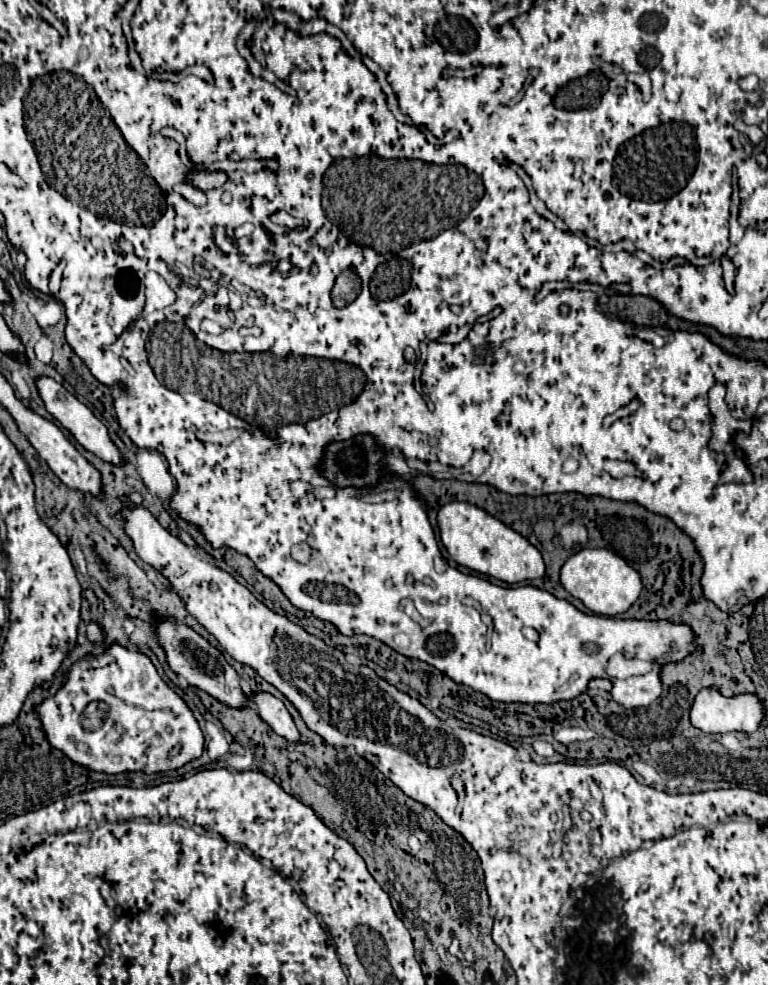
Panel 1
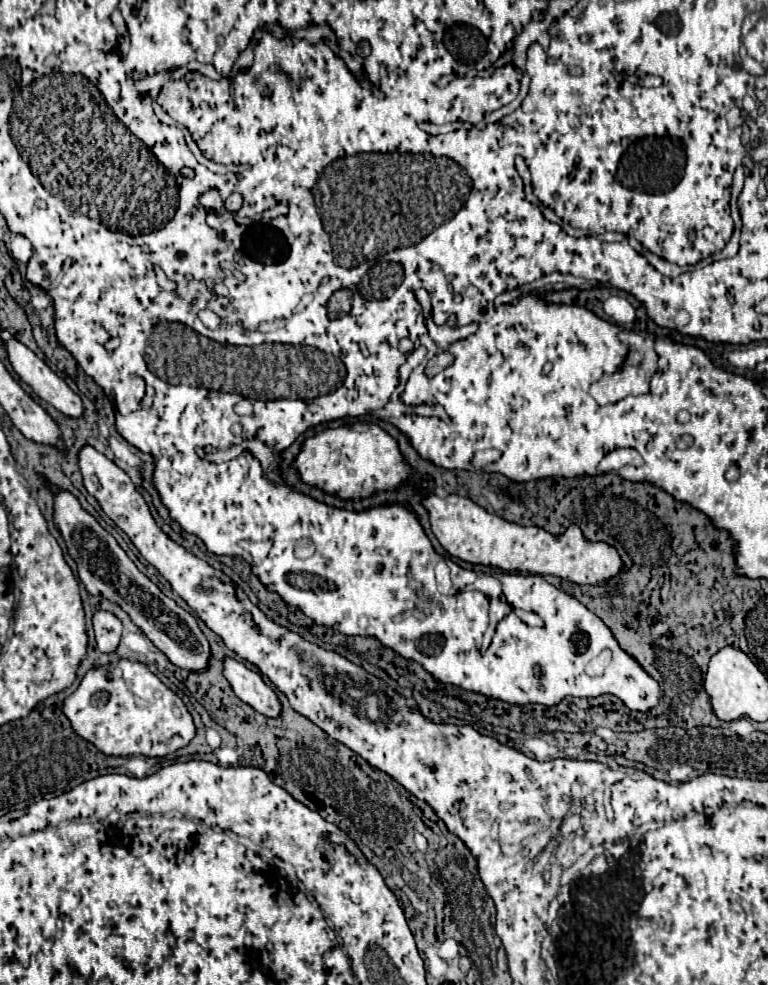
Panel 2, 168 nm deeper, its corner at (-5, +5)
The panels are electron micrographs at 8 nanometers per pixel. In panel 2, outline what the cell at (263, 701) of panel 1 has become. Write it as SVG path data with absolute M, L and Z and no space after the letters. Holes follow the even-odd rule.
M223 658L223 674L229 680L231 688L235 690L237 698L245 704L255 708L265 716L279 716L281 704L273 688L269 688L257 672L251 672L245 664L237 662L235 658Z

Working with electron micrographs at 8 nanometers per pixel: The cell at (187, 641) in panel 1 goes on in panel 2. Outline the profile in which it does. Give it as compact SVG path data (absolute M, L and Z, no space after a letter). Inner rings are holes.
M39 474L43 480L43 486L53 492L53 522L57 530L61 532L69 556L77 564L77 574L81 582L85 584L87 592L91 596L105 596L109 602L119 604L131 618L131 622L179 668L203 672L209 666L209 642L205 634L199 630L197 620L187 610L179 608L175 600L167 598L139 568L133 564L133 560L125 554L125 550L117 544L117 540L101 528L101 524L81 508L79 500L67 492L49 482L45 476Z

